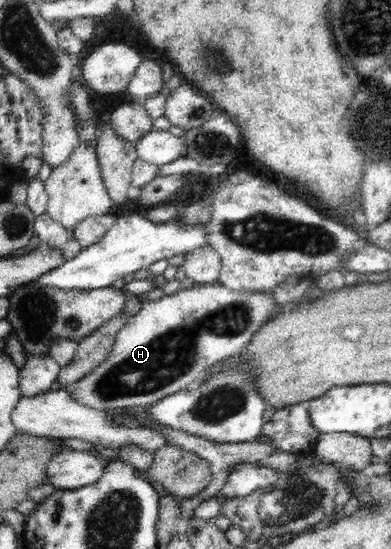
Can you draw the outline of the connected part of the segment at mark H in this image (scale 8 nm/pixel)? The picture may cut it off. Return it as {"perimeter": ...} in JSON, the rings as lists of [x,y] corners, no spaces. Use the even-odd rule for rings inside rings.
{"perimeter":[[[217,281],[213,284],[194,284],[192,288],[180,288],[172,295],[154,301],[146,300],[141,309],[119,329],[109,356],[93,368],[88,376],[74,384],[72,398],[82,406],[98,412],[127,408],[147,408],[165,396],[185,391],[189,384],[201,380],[203,374],[221,360],[239,354],[251,336],[259,330],[263,320],[275,308],[273,293],[237,292]]]}

